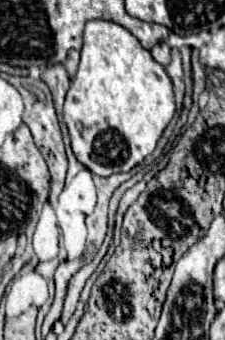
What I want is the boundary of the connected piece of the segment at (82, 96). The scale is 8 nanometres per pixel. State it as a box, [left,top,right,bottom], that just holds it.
[63,20,175,176]

